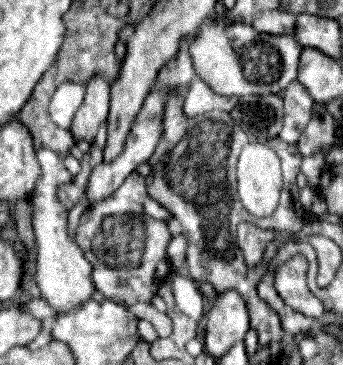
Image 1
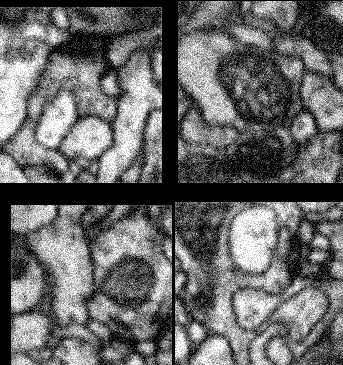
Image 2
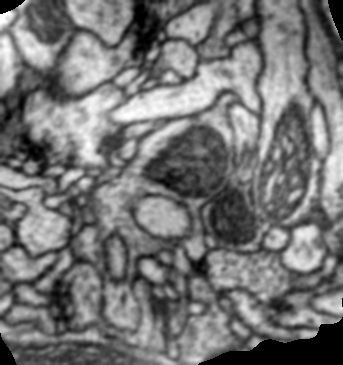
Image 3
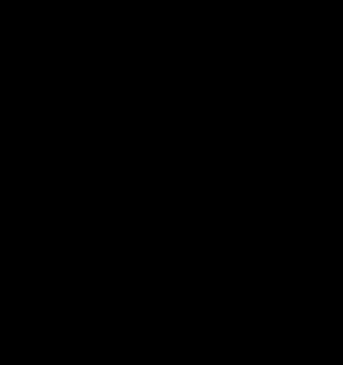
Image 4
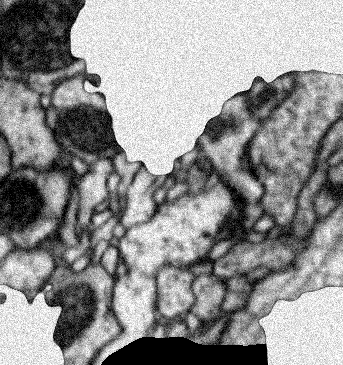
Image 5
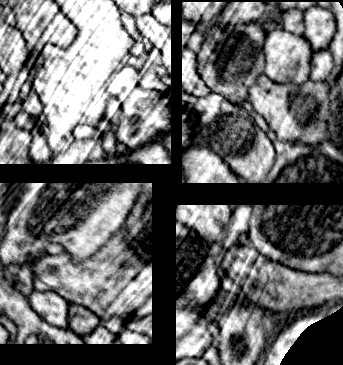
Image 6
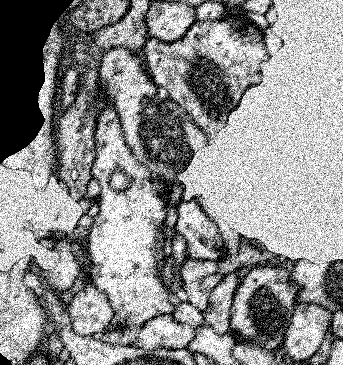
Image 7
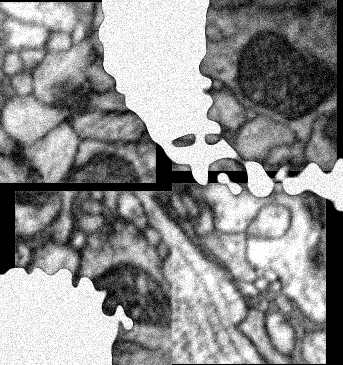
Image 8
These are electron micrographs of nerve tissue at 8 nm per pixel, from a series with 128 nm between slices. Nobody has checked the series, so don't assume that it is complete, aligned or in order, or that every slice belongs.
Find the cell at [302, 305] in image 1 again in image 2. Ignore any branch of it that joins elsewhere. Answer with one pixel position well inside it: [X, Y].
[275, 350]

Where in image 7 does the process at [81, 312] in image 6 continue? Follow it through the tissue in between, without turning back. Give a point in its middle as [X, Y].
[206, 11]

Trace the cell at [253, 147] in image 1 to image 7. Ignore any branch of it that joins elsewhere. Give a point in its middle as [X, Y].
[125, 243]

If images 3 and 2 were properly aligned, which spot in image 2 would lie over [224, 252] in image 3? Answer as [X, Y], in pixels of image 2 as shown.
[289, 172]

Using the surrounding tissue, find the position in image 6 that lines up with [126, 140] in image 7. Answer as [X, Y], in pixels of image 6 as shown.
[27, 195]

